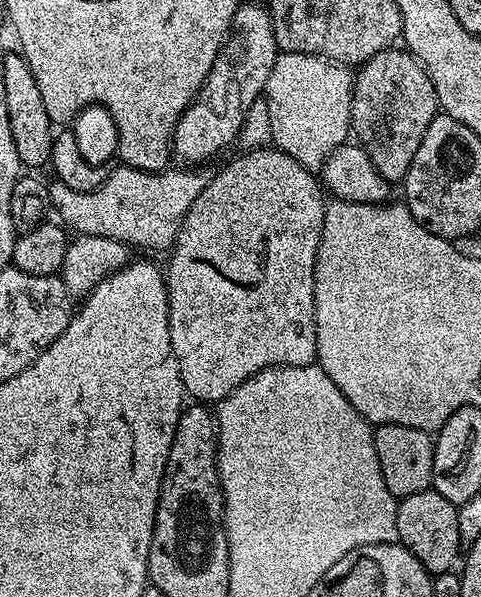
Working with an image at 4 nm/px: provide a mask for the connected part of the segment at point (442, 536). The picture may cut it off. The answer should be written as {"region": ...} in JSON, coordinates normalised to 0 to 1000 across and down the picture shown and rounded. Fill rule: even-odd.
{"region":[[[900,819],[859,826],[850,832],[827,838],[827,846],[830,908],[850,920],[850,926],[859,926],[859,933],[867,933],[867,940],[875,940],[875,946],[884,946],[884,953],[894,956],[898,965],[940,955],[958,930],[958,911],[950,893],[952,848],[925,839],[925,832],[917,832],[917,826]],[[946,935],[950,935],[948,943]]]}

